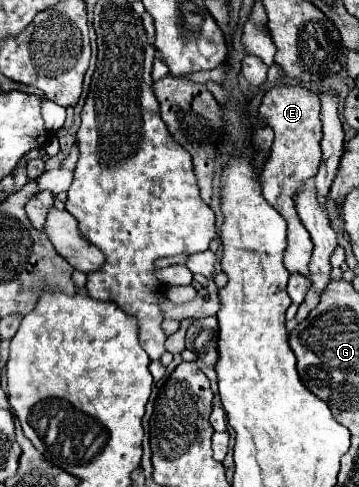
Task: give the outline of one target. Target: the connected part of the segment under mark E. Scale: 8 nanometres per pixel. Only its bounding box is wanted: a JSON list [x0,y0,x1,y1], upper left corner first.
[259,84,323,276]

